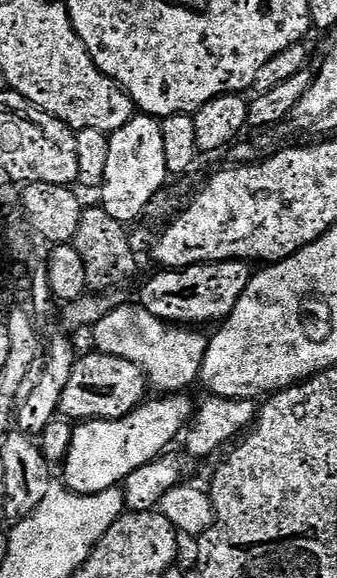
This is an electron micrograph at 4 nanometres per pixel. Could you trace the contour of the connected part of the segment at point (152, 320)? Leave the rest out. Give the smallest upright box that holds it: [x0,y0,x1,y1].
[91,303,209,395]

